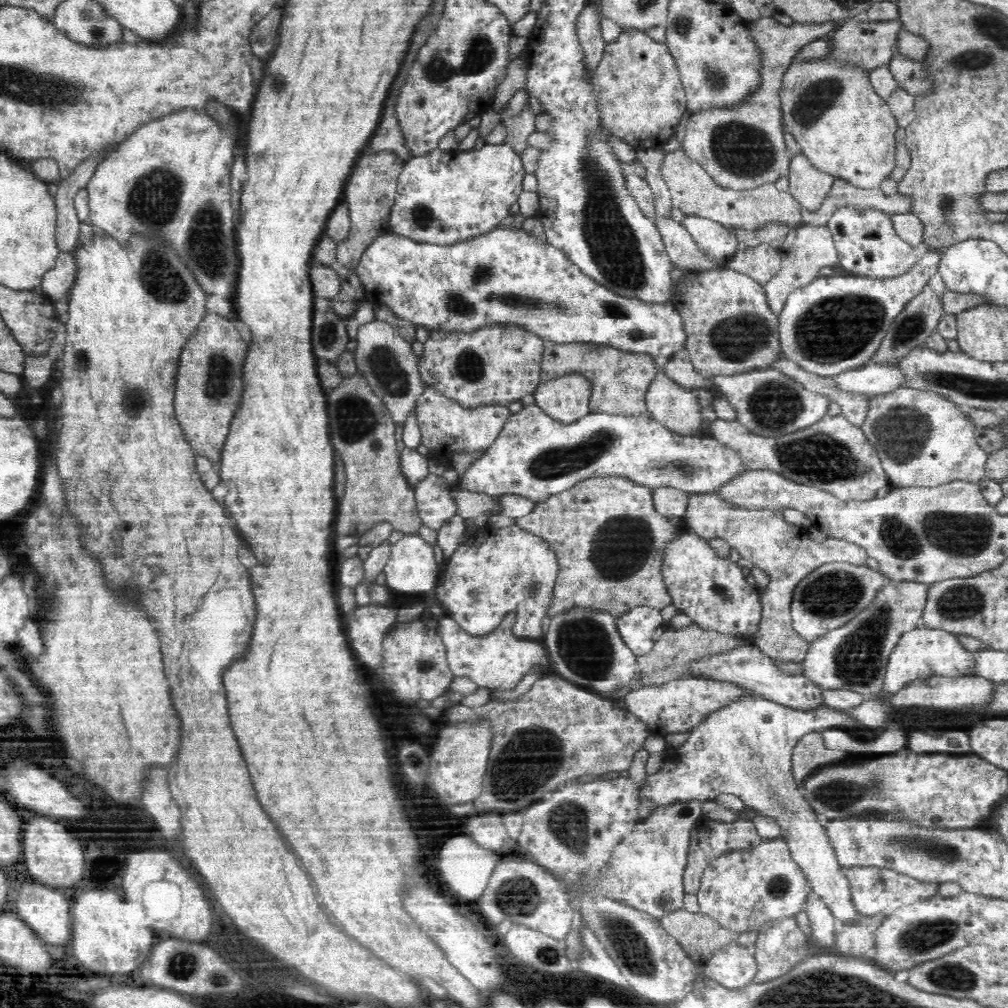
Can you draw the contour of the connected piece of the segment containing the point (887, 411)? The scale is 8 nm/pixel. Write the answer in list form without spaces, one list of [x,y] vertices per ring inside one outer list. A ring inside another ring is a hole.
[[[908,386],[898,388],[894,392],[876,394],[870,397],[868,415],[860,428],[875,447],[889,483],[895,488],[933,488],[953,481],[980,482],[985,478],[985,464],[989,455],[976,442],[975,422],[969,412],[957,407],[955,402],[944,395]]]

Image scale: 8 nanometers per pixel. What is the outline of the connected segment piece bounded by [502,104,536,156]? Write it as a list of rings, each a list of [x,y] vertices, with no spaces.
[[[529,105],[521,110],[516,116],[504,116],[502,123],[507,128],[505,142],[511,146],[520,156],[524,154],[527,146],[527,140],[530,134],[536,132],[534,127],[534,118],[536,114],[530,109]]]

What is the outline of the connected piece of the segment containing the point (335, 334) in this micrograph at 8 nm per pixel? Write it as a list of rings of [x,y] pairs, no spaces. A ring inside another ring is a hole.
[[[331,309],[322,313],[315,311],[311,332],[312,350],[316,360],[335,364],[349,342],[346,321]]]

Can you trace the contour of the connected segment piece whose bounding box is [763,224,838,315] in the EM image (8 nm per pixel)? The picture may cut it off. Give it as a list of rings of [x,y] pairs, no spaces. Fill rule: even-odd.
[[[802,224],[798,229],[791,229],[778,251],[782,257],[780,272],[763,285],[767,294],[768,306],[777,315],[784,308],[791,292],[808,285],[808,282],[812,282],[814,278],[818,278],[822,268],[838,264],[838,251],[827,226]]]

